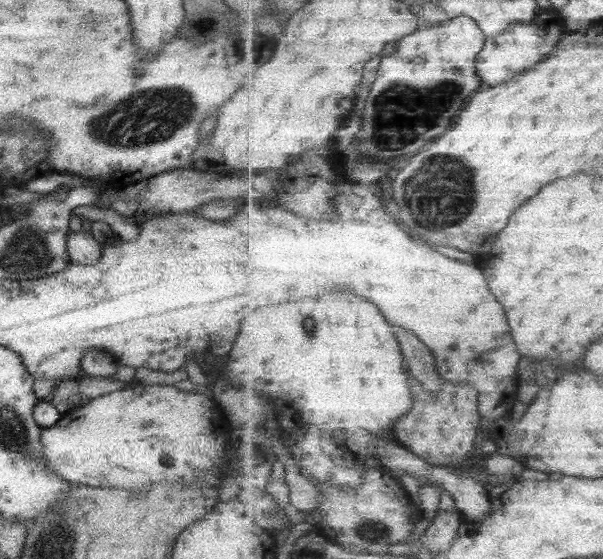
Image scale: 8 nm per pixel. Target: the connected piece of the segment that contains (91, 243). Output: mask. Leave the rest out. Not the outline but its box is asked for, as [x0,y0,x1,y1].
[65,229,101,265]

